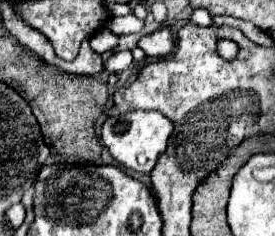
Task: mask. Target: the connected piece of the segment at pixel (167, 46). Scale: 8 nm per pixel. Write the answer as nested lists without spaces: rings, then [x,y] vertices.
[[[159,28],[147,36],[141,36],[139,44],[137,44],[147,56],[153,58],[163,58],[167,54],[173,52],[175,48],[175,38],[173,38],[173,30],[171,28]]]

